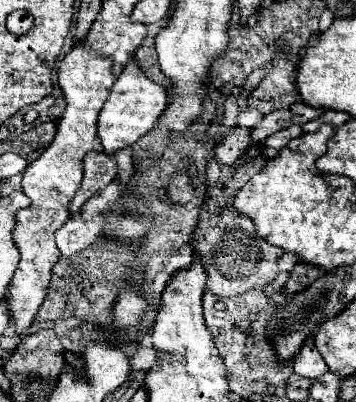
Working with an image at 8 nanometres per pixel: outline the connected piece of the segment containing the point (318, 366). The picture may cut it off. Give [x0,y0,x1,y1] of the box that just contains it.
[294,337,328,379]

